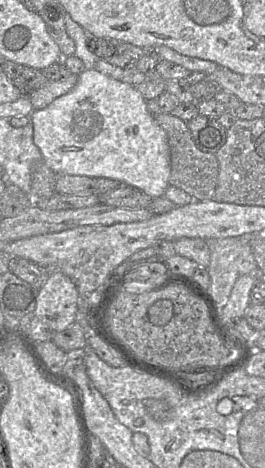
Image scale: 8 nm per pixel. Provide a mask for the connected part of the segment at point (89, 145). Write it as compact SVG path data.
M89 69L78 75L76 86L68 93L56 98L47 107L34 110L31 114L33 124L33 142L40 150L43 161L57 175L87 176L95 178L109 178L140 189L151 198L157 198L164 195L169 186L171 173L170 149L168 145L168 135L166 131L157 123L156 118L148 111L147 103L142 94L132 85L116 80L97 70Z

